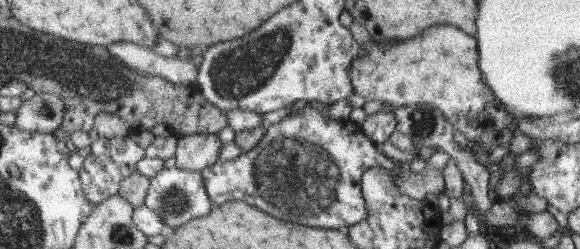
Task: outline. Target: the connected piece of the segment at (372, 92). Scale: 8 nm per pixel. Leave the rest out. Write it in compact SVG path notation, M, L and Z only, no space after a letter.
M442 25L428 28L416 38L400 39L400 44L391 44L390 41L372 42L370 49L362 50L358 58L352 62L350 77L354 85L354 94L358 93L368 100L381 100L396 109L418 104L435 105L452 121L455 130L464 132L466 136L478 138L486 134L498 134L506 128L512 130L516 126L514 115L506 109L506 105L483 79L479 62L479 39L456 26Z

